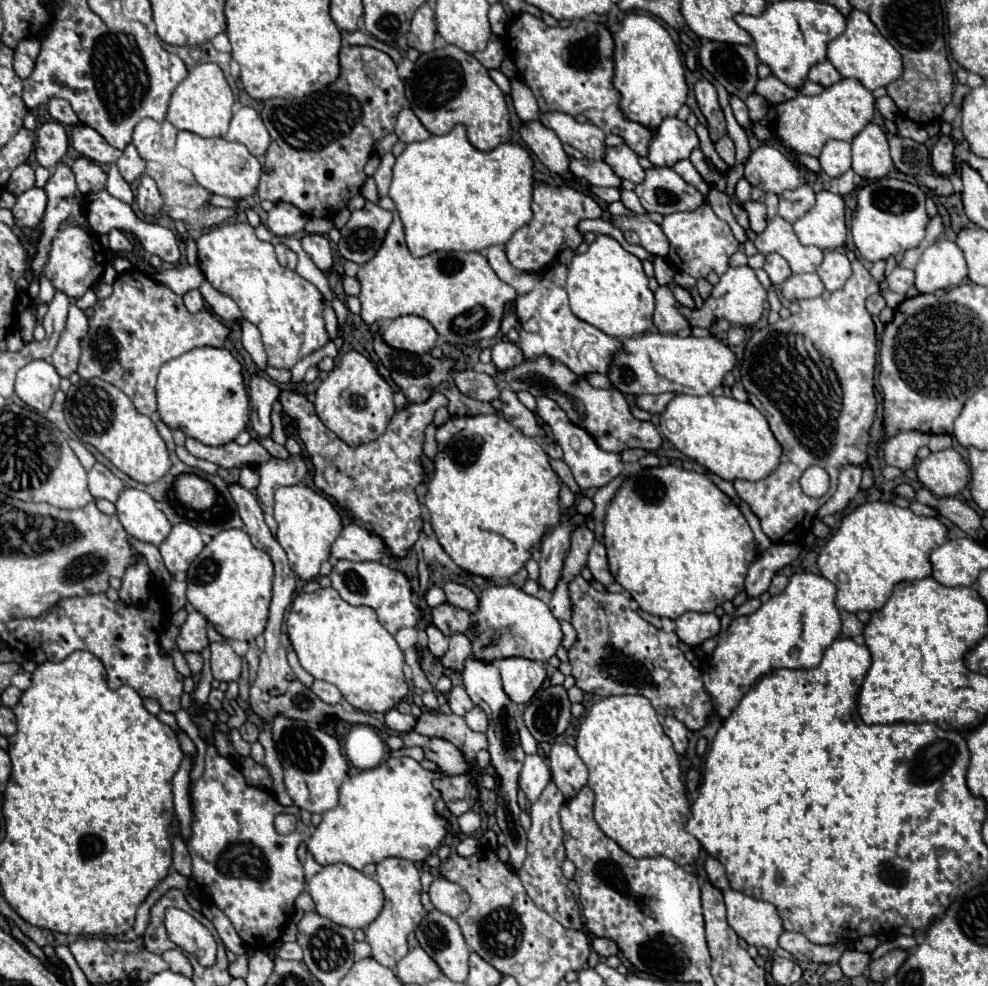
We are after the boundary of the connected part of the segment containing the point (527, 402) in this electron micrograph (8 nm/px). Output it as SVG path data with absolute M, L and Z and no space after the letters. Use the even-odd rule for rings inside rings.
M526 391L519 392L517 395L518 395L519 400L534 413L538 424L543 426L544 422L538 416L537 411L536 411L536 398L532 396L532 394Z

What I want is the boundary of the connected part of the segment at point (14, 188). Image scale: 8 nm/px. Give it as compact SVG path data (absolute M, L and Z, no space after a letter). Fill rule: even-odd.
M20 164L14 172L12 172L12 178L6 186L6 190L14 196L20 196L22 192L30 190L34 186L34 170L28 166L28 164Z

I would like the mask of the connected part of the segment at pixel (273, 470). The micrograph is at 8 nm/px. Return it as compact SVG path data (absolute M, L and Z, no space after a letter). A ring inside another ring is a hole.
M288 456L286 460L270 458L256 466L260 476L260 486L256 488L256 498L264 508L274 504L274 490L280 486L296 486L306 476L306 464L300 456Z

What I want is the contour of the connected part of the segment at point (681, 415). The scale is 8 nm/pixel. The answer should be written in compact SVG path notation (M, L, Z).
M674 396L660 416L658 430L684 456L730 482L768 476L778 466L782 454L766 418L750 402L738 402L726 396Z

